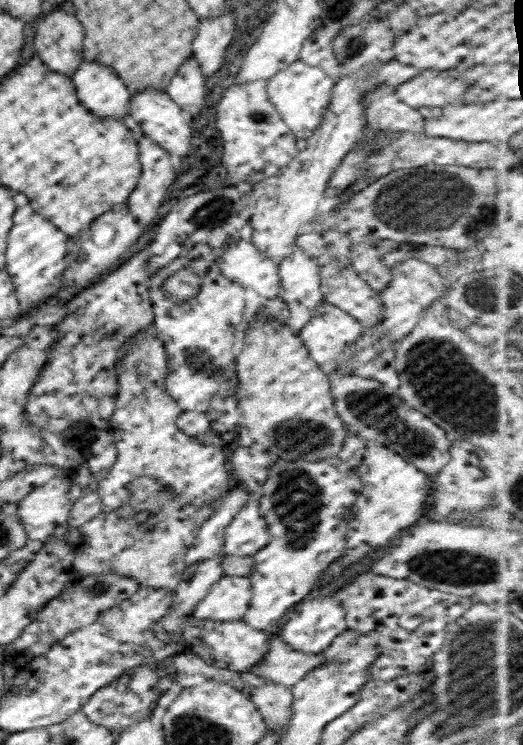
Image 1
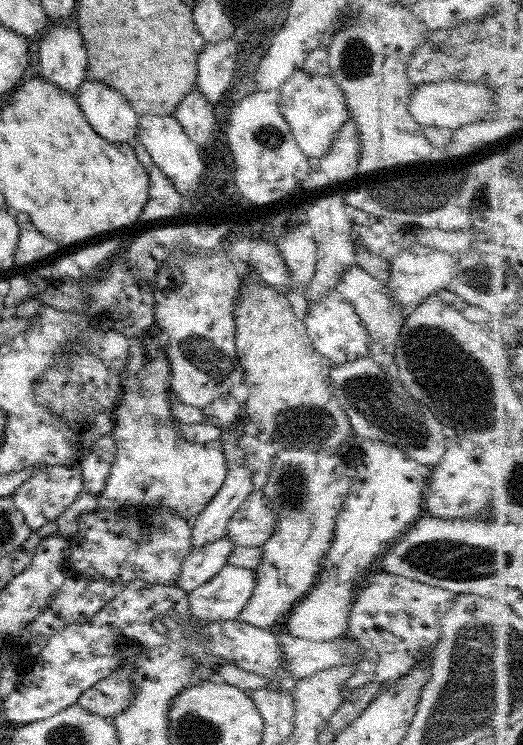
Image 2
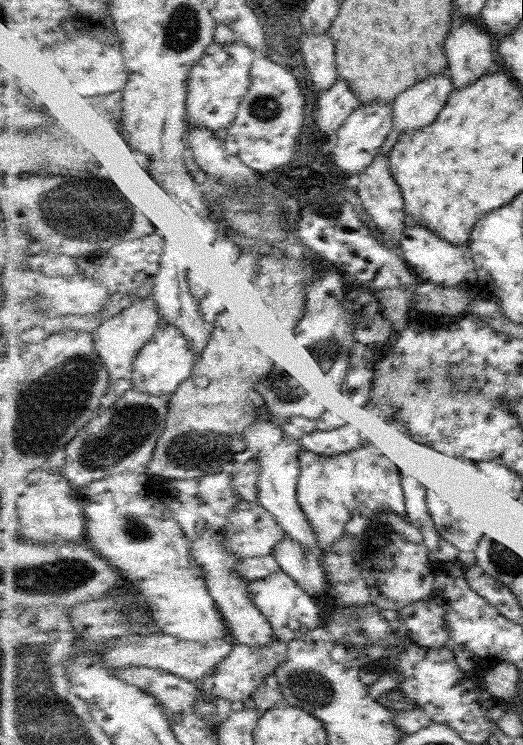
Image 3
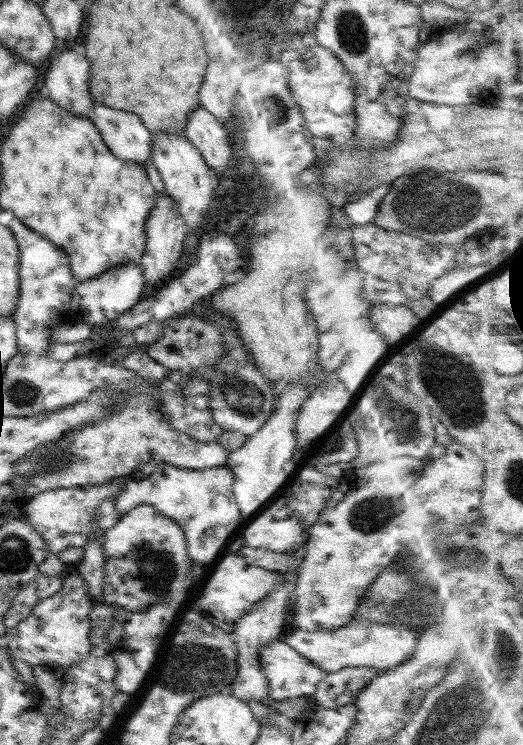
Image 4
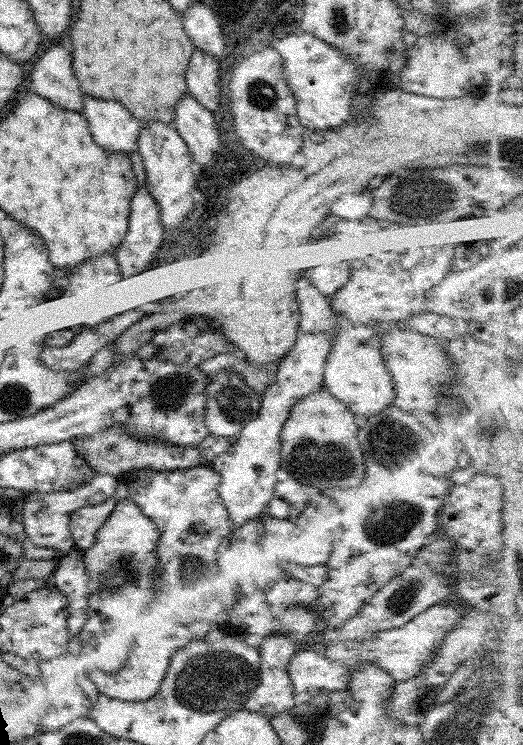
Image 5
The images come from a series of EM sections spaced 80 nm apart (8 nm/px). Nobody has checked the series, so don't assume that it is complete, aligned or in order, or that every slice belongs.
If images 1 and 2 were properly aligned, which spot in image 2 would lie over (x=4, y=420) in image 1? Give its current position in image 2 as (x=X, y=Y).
(x=0, y=409)

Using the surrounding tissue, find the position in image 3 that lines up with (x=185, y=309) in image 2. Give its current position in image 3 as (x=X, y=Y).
(x=346, y=307)

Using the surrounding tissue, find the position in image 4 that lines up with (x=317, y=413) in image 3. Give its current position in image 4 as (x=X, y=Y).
(x=214, y=424)

